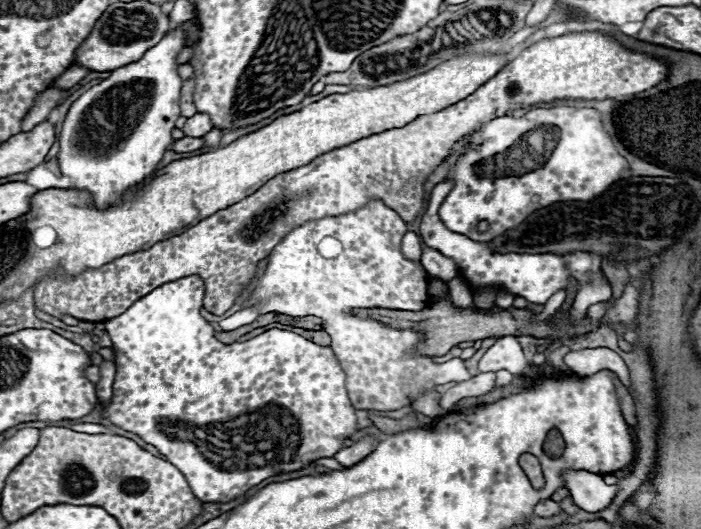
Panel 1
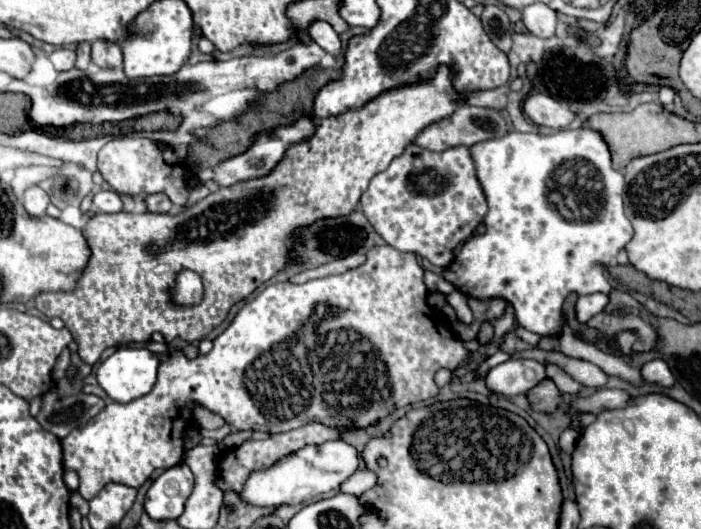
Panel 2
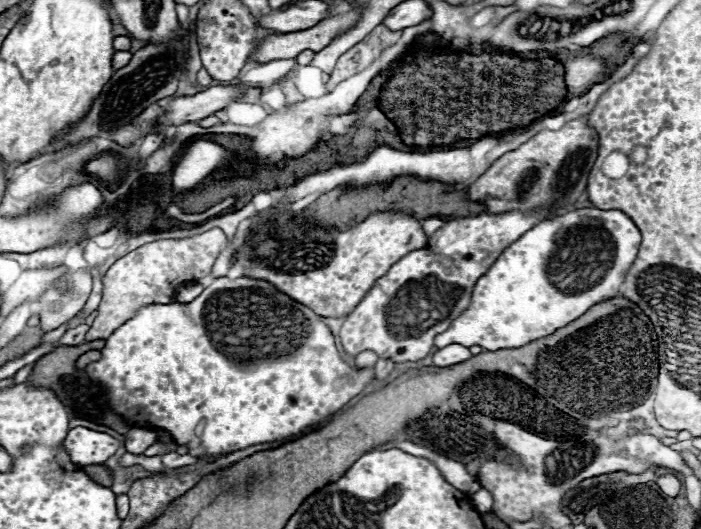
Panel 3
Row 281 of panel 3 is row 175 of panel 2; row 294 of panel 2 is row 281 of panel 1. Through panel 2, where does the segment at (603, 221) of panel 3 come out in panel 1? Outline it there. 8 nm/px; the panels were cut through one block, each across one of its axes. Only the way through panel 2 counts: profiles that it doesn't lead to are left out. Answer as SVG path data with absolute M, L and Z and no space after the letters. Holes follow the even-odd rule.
M440 182L440 184L434 186L430 200L428 200L428 208L426 208L422 222L420 222L420 238L430 248L444 252L444 256L452 256L452 260L456 260L458 270L464 274L466 282L472 284L474 288L486 288L484 284L502 284L498 288L506 288L512 294L522 296L532 304L546 304L548 298L554 292L566 288L570 276L576 278L578 282L584 282L584 280L588 280L588 272L600 270L600 256L590 254L590 252L574 252L574 254L568 254L568 256L514 254L514 252L494 254L484 242L474 242L474 240L470 240L462 234L454 234L438 218L438 208L444 202L450 188L452 188L452 182Z

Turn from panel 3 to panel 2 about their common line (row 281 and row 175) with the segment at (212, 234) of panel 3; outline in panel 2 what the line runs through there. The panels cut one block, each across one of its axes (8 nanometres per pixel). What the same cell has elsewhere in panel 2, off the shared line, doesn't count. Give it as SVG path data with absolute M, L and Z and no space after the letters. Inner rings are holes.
M114 138L98 154L98 170L104 180L120 194L126 196L148 196L164 192L174 206L186 206L190 194L204 182L190 174L186 166L188 144L158 144L148 138Z

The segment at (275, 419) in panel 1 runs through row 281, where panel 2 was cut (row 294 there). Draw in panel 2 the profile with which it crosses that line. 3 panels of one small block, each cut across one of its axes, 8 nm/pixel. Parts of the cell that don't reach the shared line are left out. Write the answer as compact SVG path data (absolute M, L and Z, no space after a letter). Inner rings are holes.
M184 270L176 278L176 288L174 288L174 300L178 304L198 304L202 298L202 280L198 274Z

